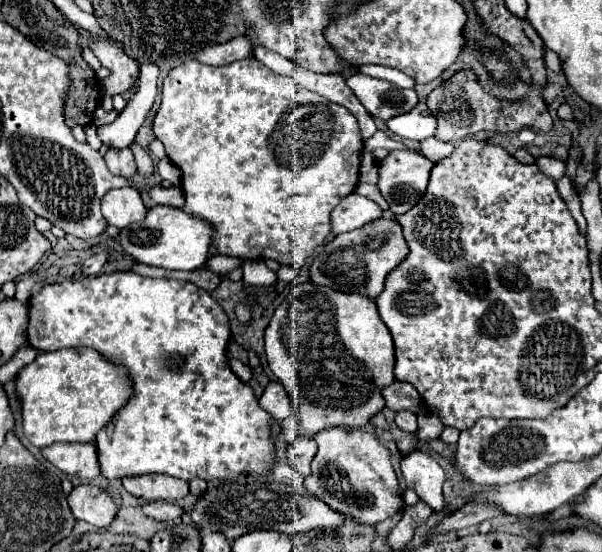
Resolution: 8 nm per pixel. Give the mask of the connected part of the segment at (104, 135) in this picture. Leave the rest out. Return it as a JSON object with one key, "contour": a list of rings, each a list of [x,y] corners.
{"contour":[[[141,63],[141,75],[139,75],[139,87],[133,99],[127,103],[127,107],[119,113],[119,117],[111,125],[103,125],[97,129],[99,139],[107,147],[129,147],[147,119],[153,99],[155,99],[155,81],[159,75],[159,67],[153,63]]]}

